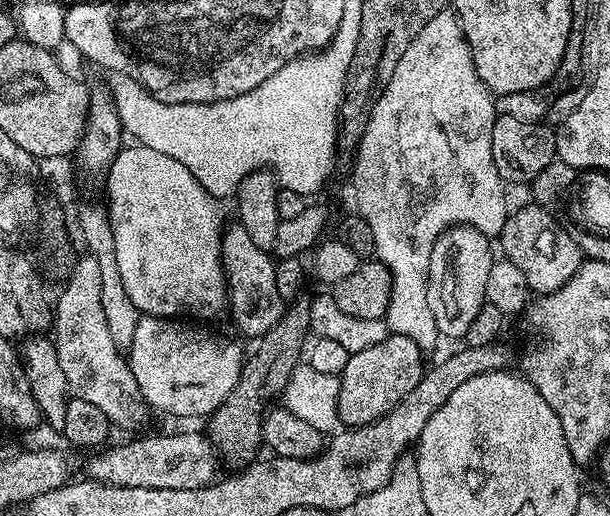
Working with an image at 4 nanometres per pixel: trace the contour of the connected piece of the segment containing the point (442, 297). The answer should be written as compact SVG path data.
M460 225L443 231L441 237L437 237L437 241L430 244L431 252L429 253L428 275L429 306L433 309L434 320L437 321L437 329L444 340L446 338L462 340L466 336L473 317L477 317L477 313L485 301L483 297L485 284L493 262L491 243L492 240L479 232L475 227Z

